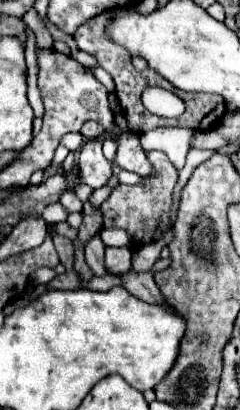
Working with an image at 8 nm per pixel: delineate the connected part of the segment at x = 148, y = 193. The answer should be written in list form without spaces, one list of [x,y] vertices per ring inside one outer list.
[[[146,151],[146,157],[154,169],[152,175],[142,177],[138,185],[118,185],[110,197],[102,203],[100,211],[104,217],[104,227],[118,227],[126,229],[130,239],[134,241],[134,247],[140,247],[144,243],[156,241],[156,237],[164,237],[170,229],[170,211],[172,211],[172,193],[178,183],[178,169],[170,163],[168,155],[162,151]]]

